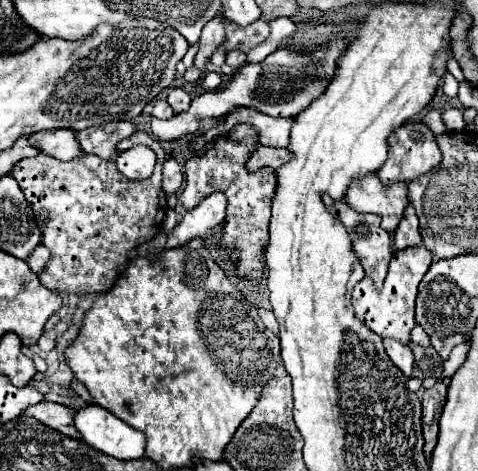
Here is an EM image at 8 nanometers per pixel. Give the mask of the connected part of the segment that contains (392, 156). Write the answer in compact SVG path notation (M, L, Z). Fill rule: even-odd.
M410 122L410 124L402 124L390 138L388 138L388 160L384 162L384 166L378 172L378 178L386 184L392 186L396 182L412 182L416 178L420 178L422 174L438 168L442 162L442 154L440 148L434 140L434 134L430 132L430 128L426 128L422 122Z

